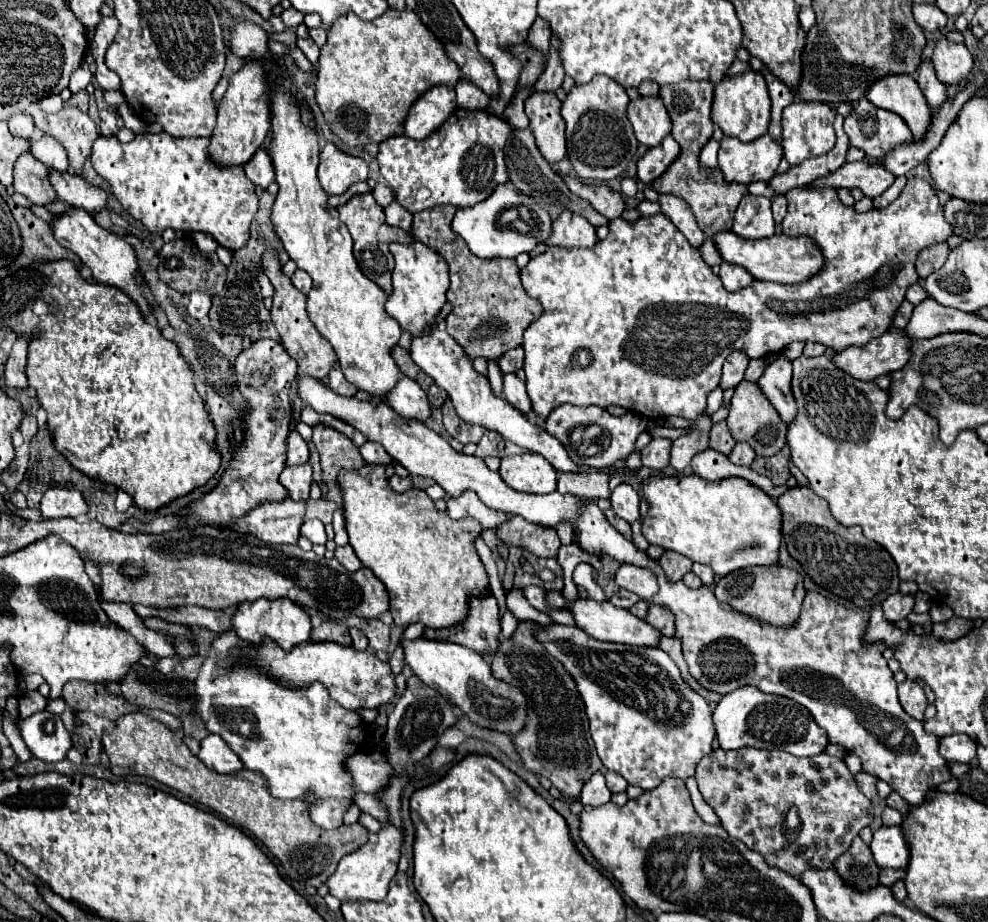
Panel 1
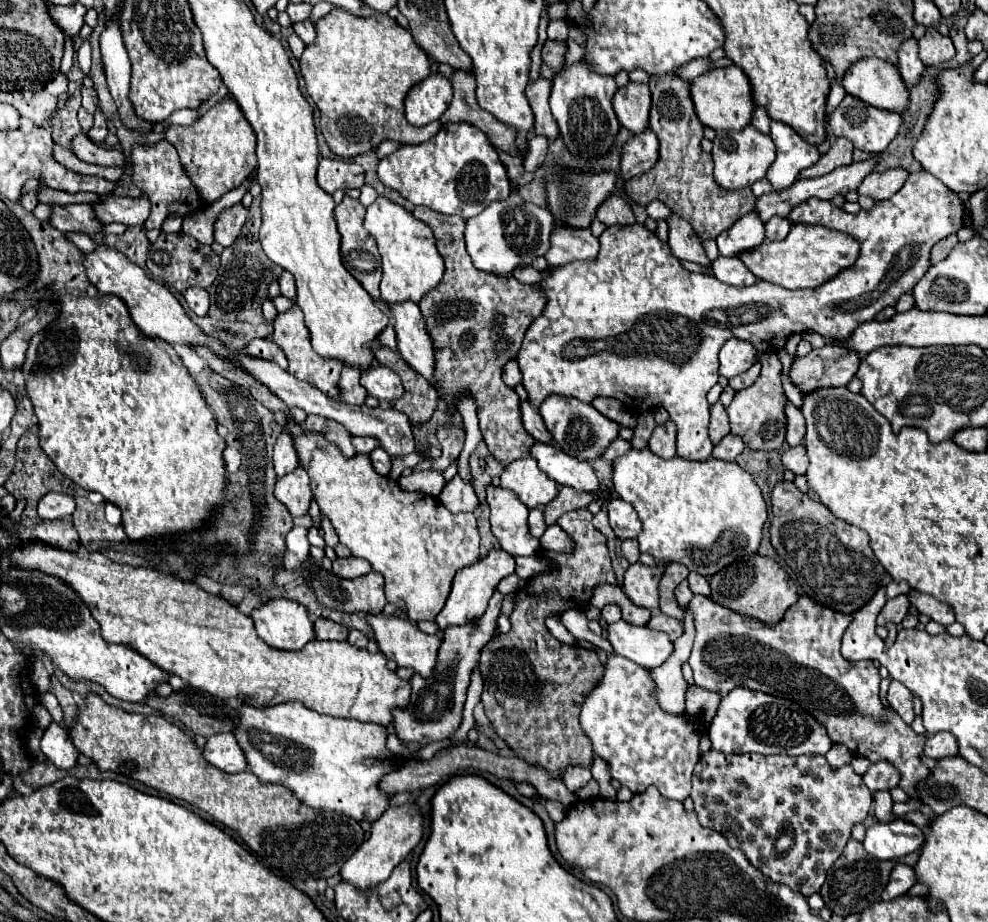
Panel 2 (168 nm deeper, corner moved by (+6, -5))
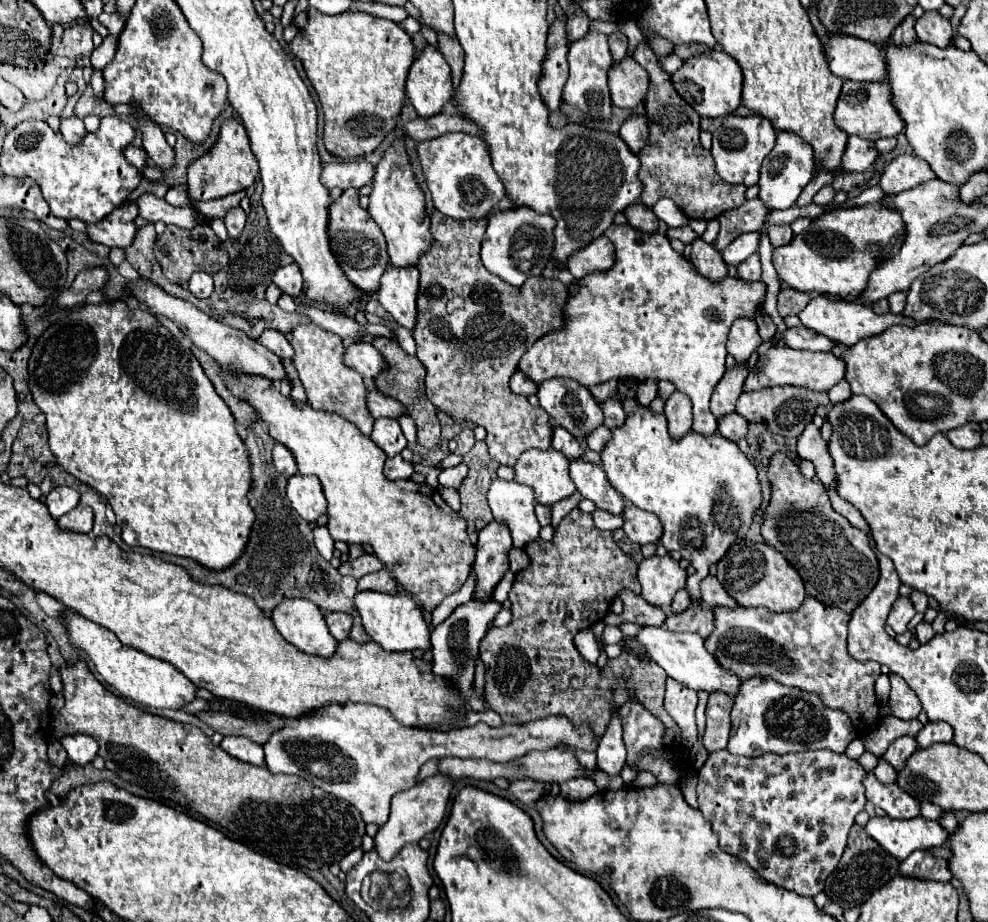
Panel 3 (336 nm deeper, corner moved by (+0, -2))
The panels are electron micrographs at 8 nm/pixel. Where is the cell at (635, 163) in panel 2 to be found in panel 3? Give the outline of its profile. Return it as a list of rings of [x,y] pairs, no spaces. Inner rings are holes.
[[[643,114],[639,116],[629,116],[625,120],[625,124],[619,130],[619,136],[625,140],[625,144],[629,146],[629,150],[639,156],[641,148],[647,144],[649,138],[649,126],[647,126],[647,118]]]

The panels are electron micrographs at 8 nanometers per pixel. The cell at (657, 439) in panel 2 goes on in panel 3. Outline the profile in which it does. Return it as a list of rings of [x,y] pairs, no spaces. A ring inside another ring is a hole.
[[[673,392],[665,402],[665,418],[669,422],[669,436],[681,440],[691,430],[691,400],[681,392]]]

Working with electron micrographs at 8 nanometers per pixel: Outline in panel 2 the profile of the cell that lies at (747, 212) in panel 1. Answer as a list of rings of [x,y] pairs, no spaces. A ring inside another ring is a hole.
[[[749,213],[743,215],[729,231],[723,231],[715,241],[721,255],[735,257],[761,245],[765,241],[765,227],[755,213]]]

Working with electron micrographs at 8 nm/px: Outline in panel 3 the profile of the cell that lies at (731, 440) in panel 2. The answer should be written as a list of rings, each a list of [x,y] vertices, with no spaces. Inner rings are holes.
[[[733,412],[731,416],[725,416],[725,420],[719,420],[719,434],[731,442],[739,442],[747,436],[747,420]]]

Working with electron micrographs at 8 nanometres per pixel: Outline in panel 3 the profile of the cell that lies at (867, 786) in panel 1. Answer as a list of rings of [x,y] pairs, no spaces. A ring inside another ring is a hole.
[[[901,736],[897,740],[891,742],[891,746],[887,748],[887,752],[881,756],[887,764],[891,764],[897,772],[901,772],[907,764],[907,758],[911,756],[911,752],[917,750],[917,744],[915,744],[915,738],[911,736]]]

